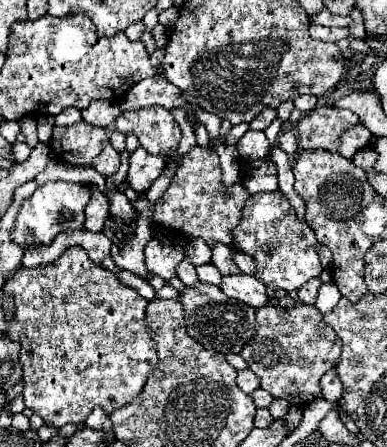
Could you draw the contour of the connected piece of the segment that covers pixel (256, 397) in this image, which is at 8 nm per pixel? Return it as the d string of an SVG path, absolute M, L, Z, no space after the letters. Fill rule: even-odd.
M257 389L257 391L253 391L251 397L253 397L253 403L255 403L257 409L261 409L261 407L269 407L271 401L273 401L273 397L271 397L269 393L265 393L265 389Z

